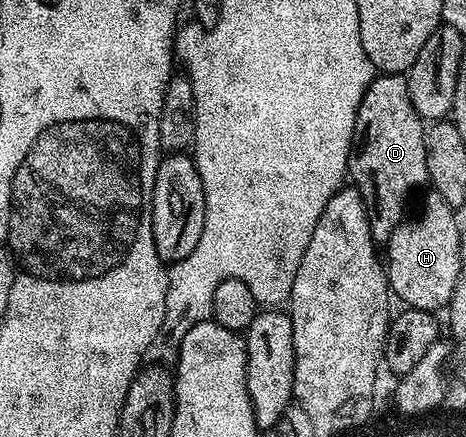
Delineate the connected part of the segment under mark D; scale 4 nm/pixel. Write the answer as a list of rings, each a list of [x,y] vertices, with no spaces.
[[[379,73],[368,84],[354,125],[348,178],[360,192],[375,243],[389,242],[394,229],[407,217],[406,201],[428,182],[424,119],[412,108],[406,74]]]

